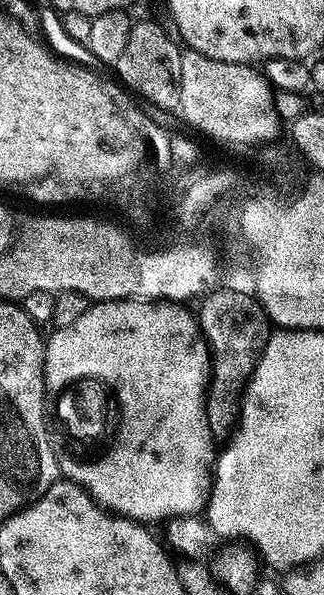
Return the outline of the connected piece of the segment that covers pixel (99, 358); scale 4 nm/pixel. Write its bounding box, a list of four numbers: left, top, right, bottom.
[42,298,216,524]

